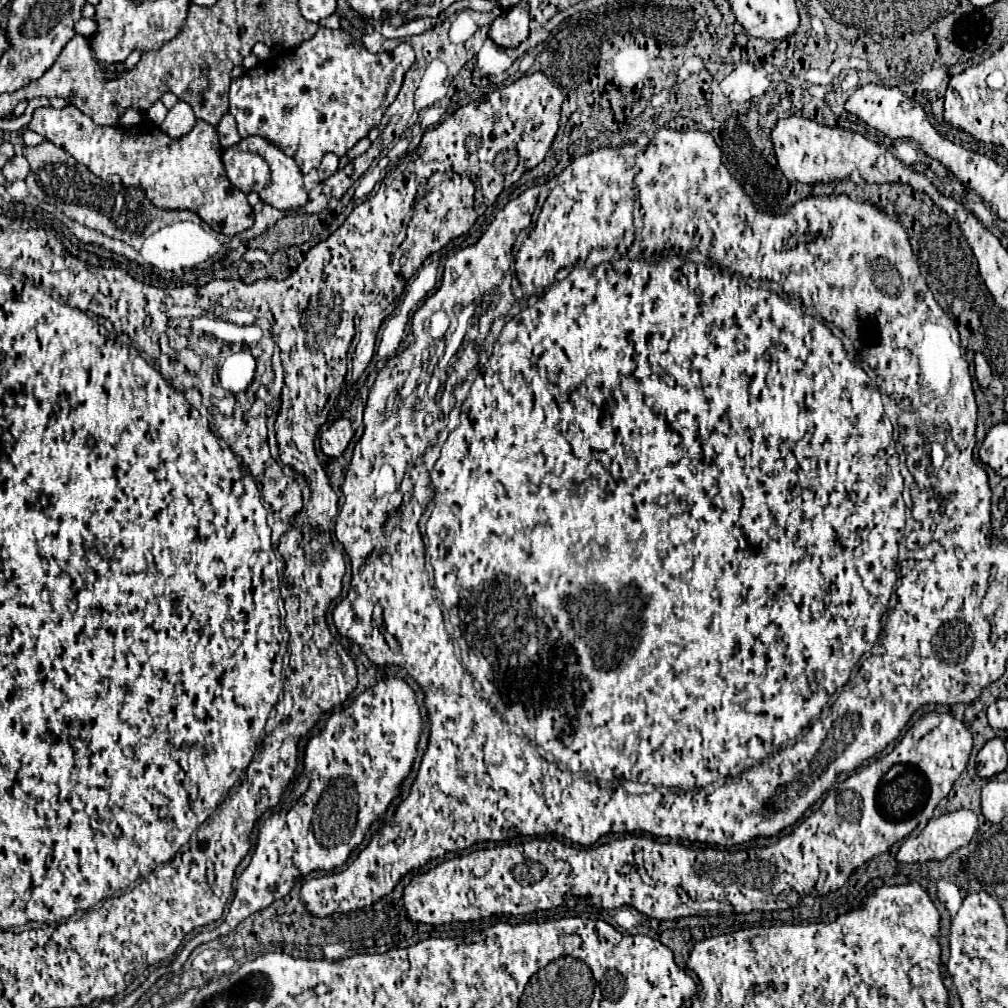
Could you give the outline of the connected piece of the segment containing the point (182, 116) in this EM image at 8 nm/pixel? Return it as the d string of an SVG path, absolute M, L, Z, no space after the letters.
M178 102L178 104L168 112L166 120L160 124L160 130L162 130L164 134L168 134L170 138L178 140L178 138L186 136L186 134L192 130L194 120L196 120L196 118L194 118L192 108L190 108L186 102Z

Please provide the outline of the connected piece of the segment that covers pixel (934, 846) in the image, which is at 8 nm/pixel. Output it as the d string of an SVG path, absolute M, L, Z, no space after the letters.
M956 810L950 814L944 814L940 818L932 818L926 828L918 836L908 836L904 844L900 846L896 860L898 862L926 862L926 860L944 860L950 856L954 850L968 846L974 832L978 830L978 816L972 810Z

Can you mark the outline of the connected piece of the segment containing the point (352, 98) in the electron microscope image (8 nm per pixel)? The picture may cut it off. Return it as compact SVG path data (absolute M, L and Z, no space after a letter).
M318 28L312 40L300 44L292 50L282 50L262 60L256 68L246 70L244 76L232 82L230 86L230 114L236 118L238 132L242 138L258 134L278 146L284 154L292 156L302 174L308 174L312 168L318 168L324 154L334 152L344 156L354 144L368 136L376 128L388 108L386 94L394 82L402 86L404 74L414 64L414 48L408 42L398 44L390 52L372 54L366 46L354 40L344 30Z

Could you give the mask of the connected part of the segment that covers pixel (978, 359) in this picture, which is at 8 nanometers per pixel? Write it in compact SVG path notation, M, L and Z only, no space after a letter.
M980 352L974 356L974 364L976 364L976 380L978 380L980 388L982 388L982 390L986 390L986 388L988 388L988 384L990 384L990 378L992 378L990 364L986 362L986 358L984 358Z

